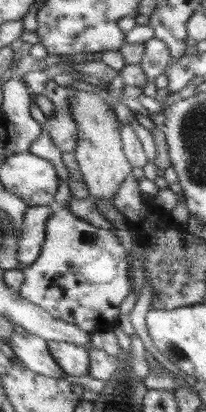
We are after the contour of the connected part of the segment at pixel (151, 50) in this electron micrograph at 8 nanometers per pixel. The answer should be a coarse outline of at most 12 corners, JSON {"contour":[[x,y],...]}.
{"contour":[[158,38],[144,44],[139,63],[146,75],[144,95],[154,97],[154,79],[172,63],[166,43]]}

